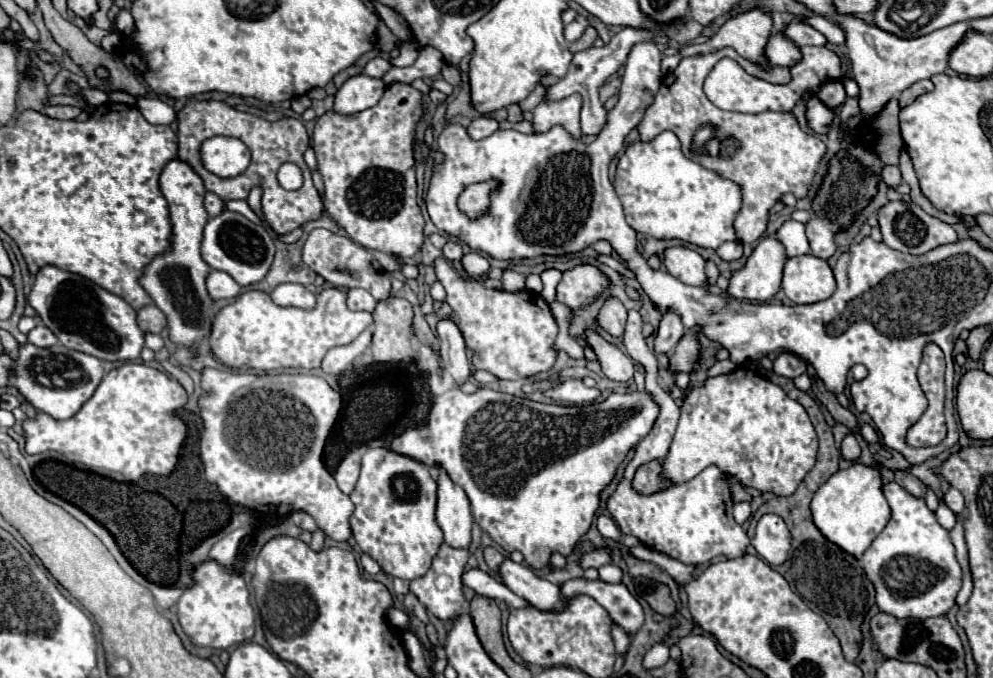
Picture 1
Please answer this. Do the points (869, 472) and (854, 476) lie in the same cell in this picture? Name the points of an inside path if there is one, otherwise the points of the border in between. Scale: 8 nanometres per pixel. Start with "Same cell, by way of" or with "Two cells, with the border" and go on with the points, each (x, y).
Same cell, by way of (862, 482)

